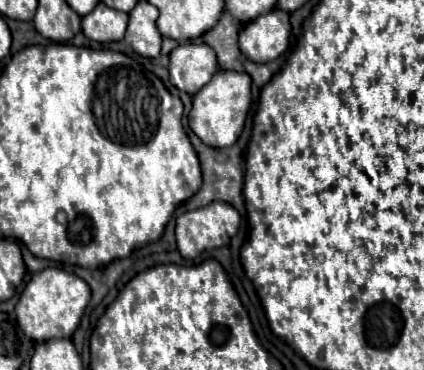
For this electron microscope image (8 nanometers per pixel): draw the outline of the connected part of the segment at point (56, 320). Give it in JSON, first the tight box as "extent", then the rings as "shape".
{"extent":[16,268,90,342],"shape":[[[46,268],[34,274],[32,280],[26,284],[16,304],[16,320],[22,332],[36,342],[50,338],[70,338],[80,324],[80,318],[88,302],[90,302],[90,288],[82,278],[64,272],[60,268]]]}

